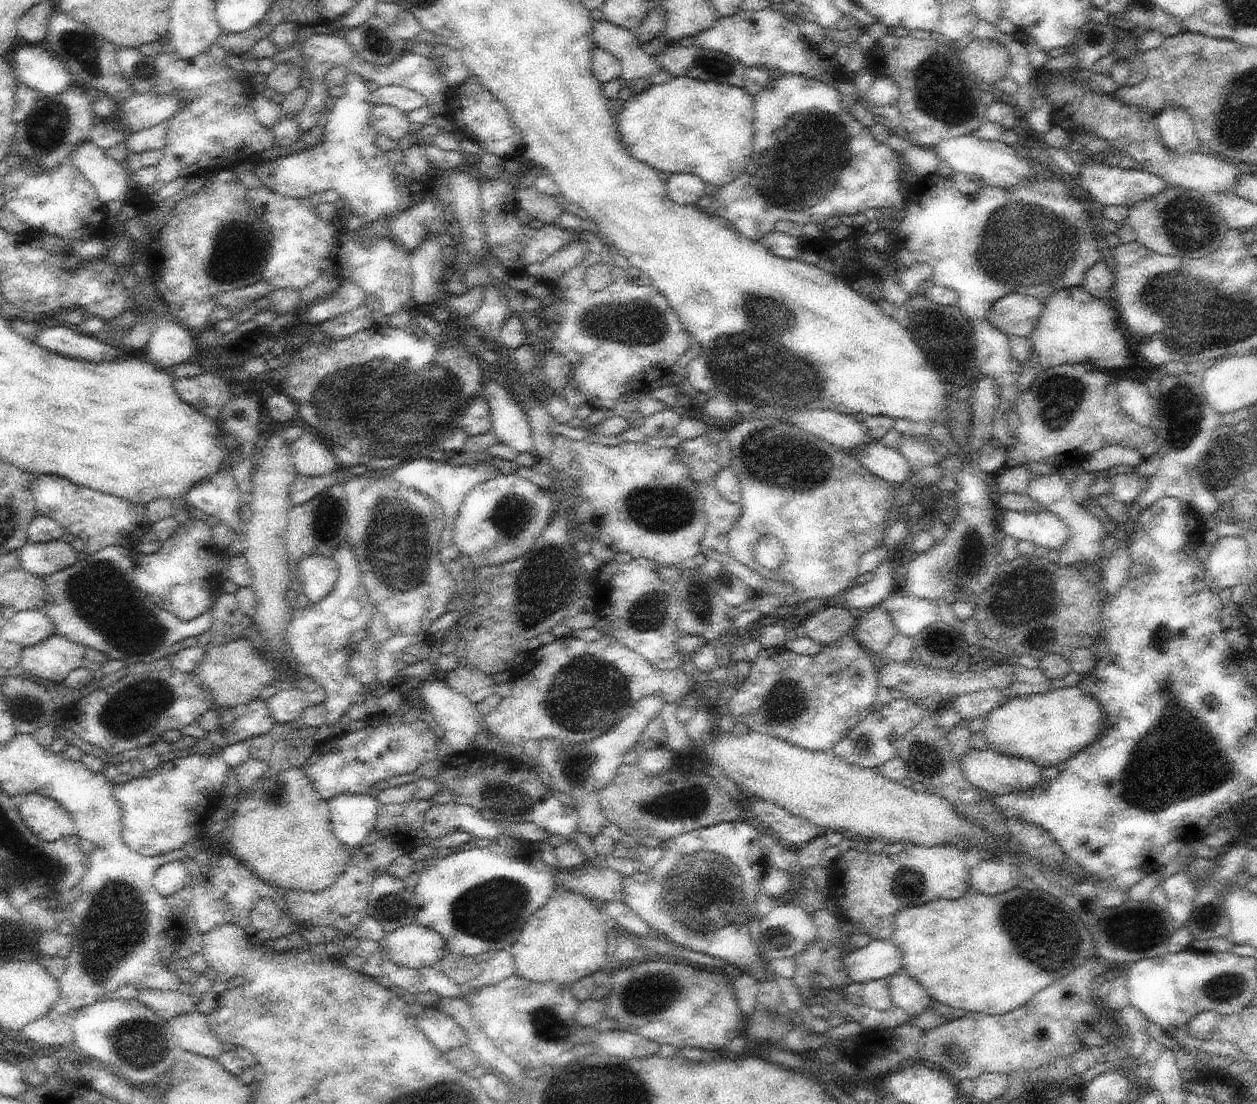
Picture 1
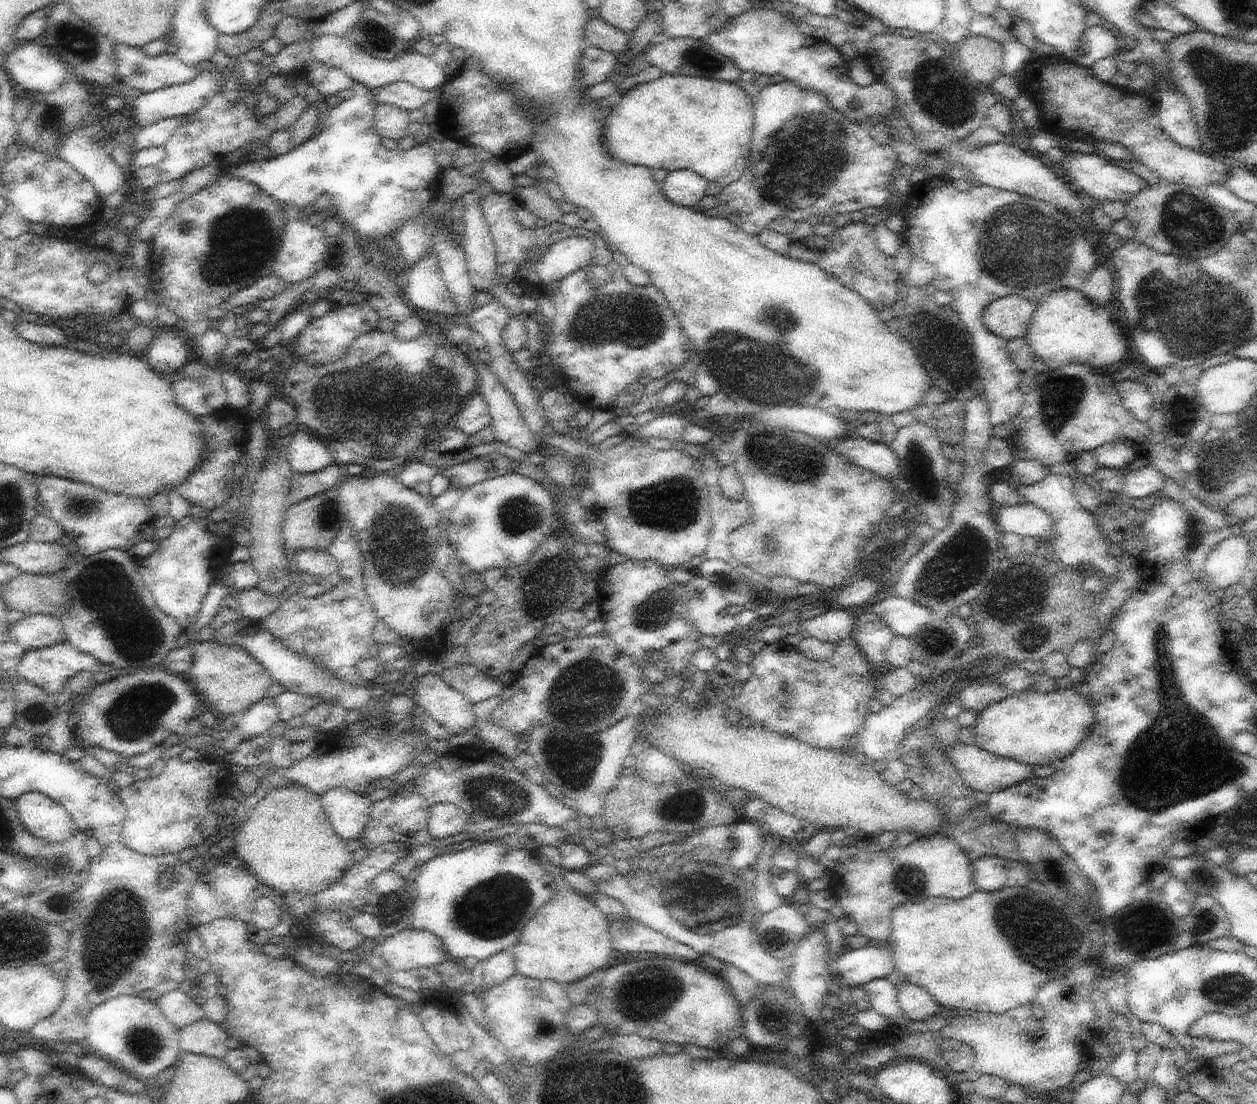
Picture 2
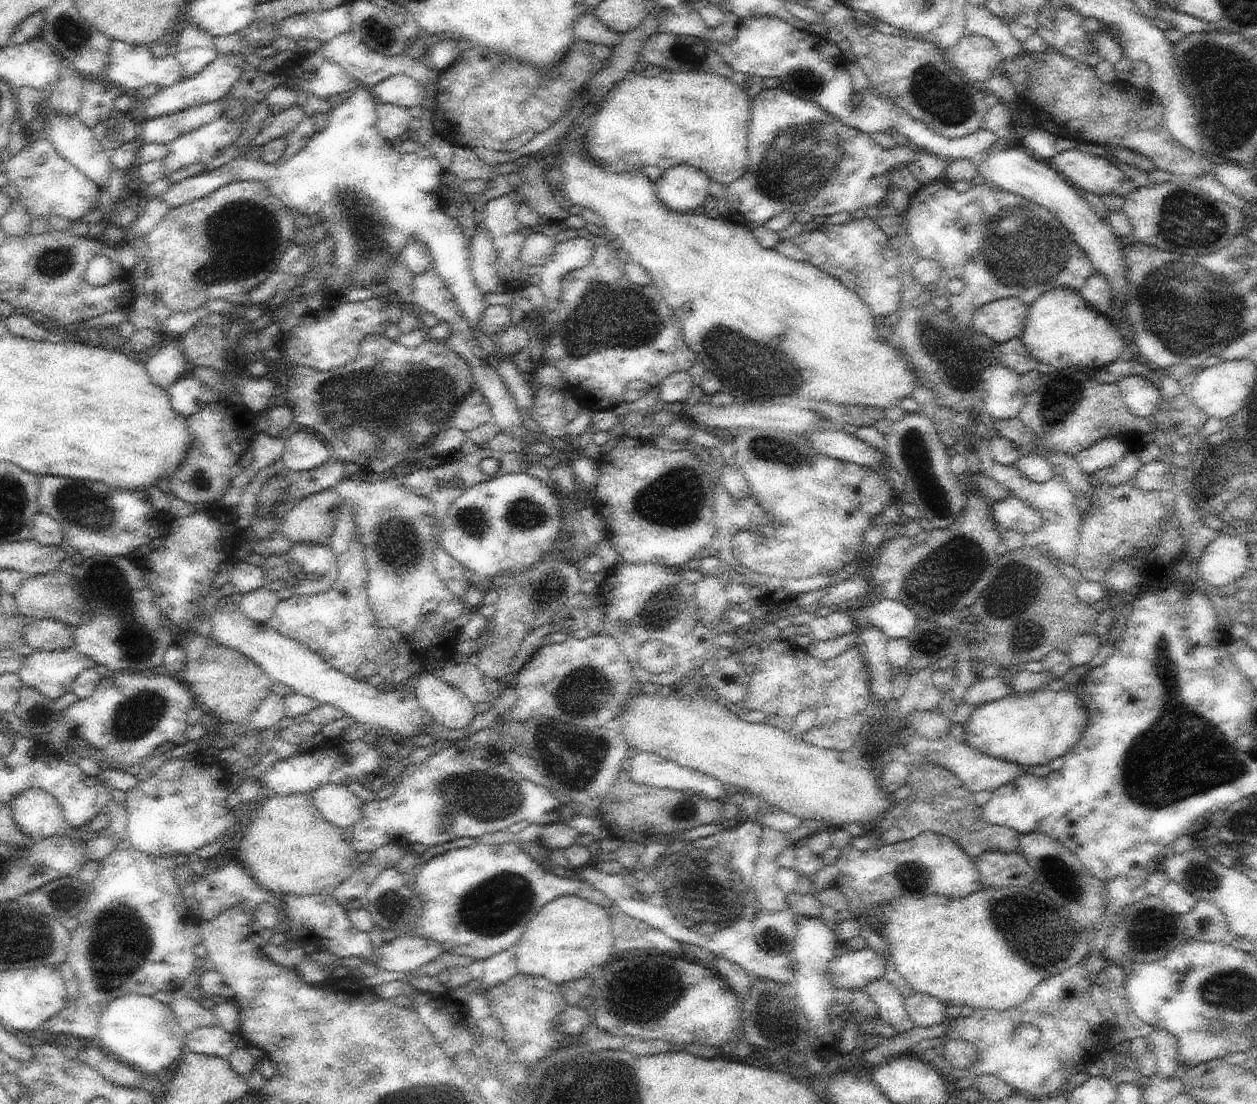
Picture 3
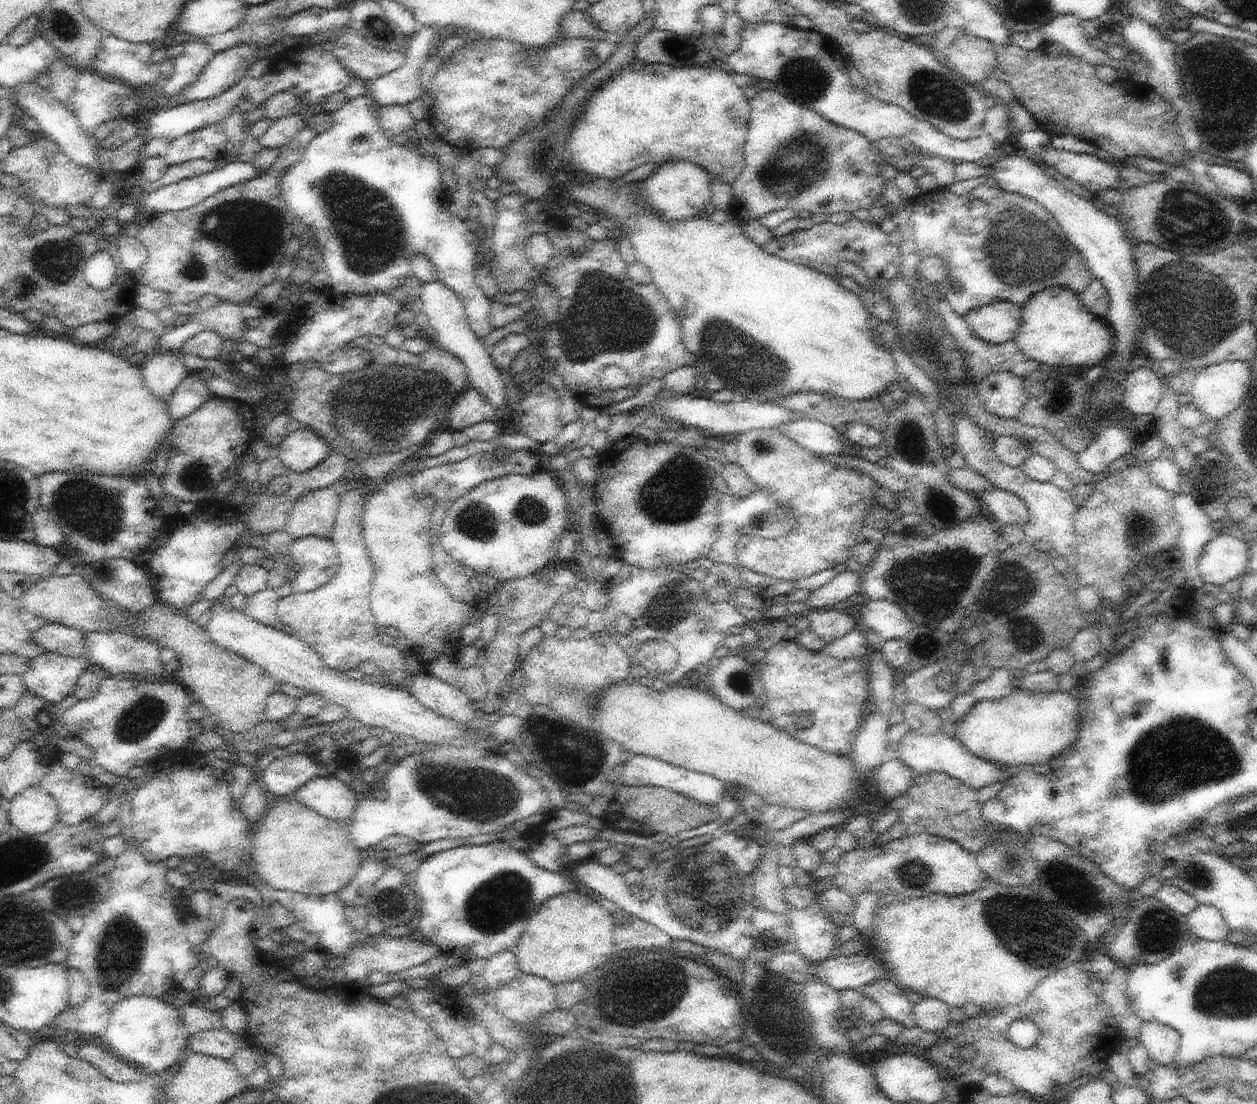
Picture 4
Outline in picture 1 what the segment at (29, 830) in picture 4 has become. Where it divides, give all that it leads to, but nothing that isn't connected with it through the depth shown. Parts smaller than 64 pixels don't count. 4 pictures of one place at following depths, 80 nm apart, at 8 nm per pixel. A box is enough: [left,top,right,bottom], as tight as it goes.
[18,793,76,841]

